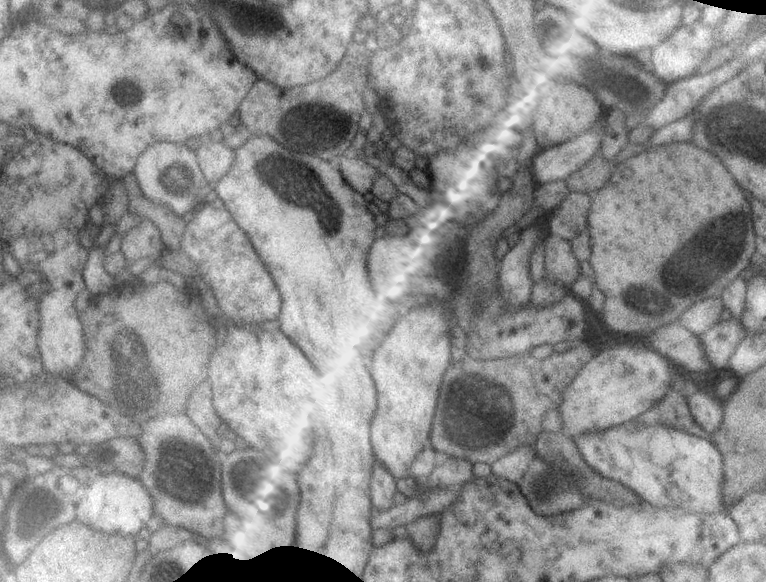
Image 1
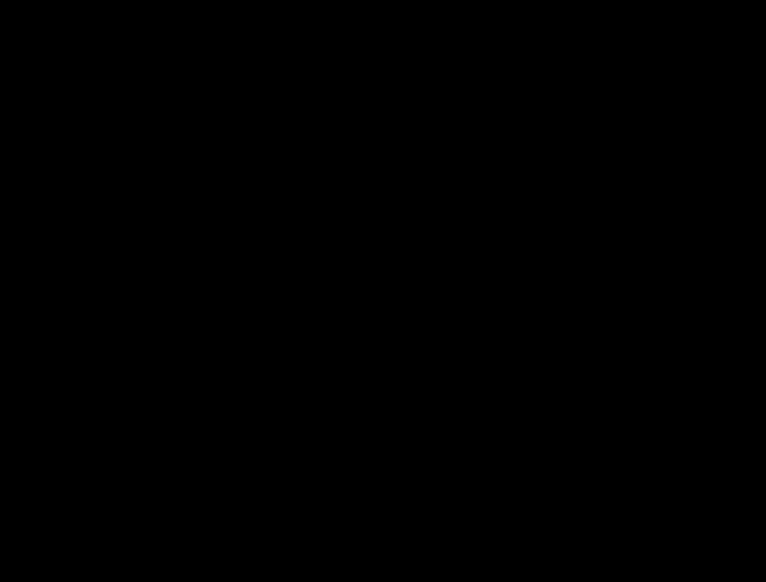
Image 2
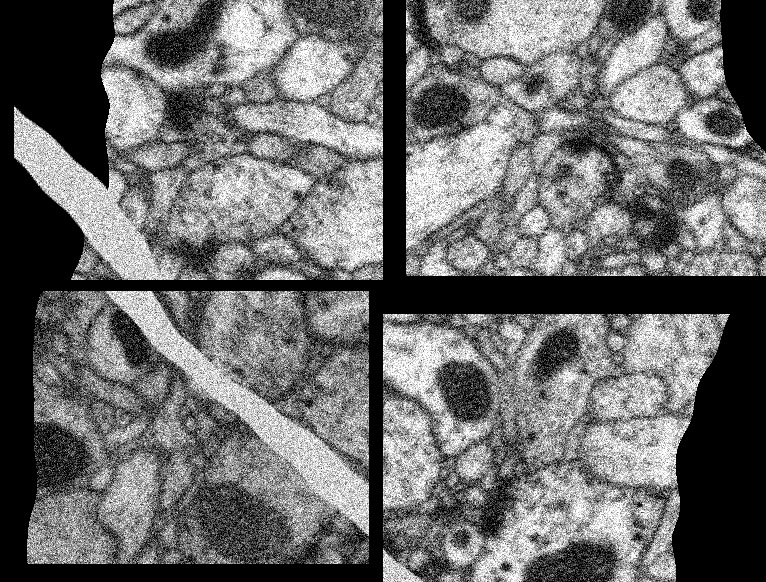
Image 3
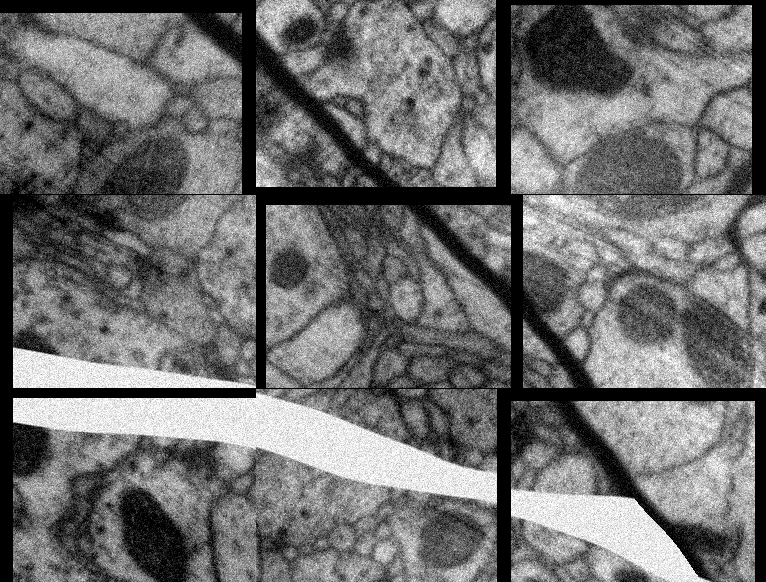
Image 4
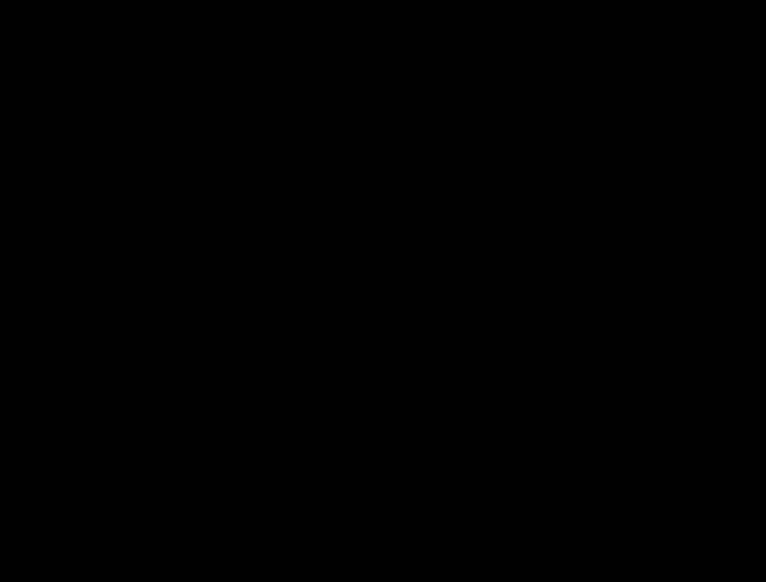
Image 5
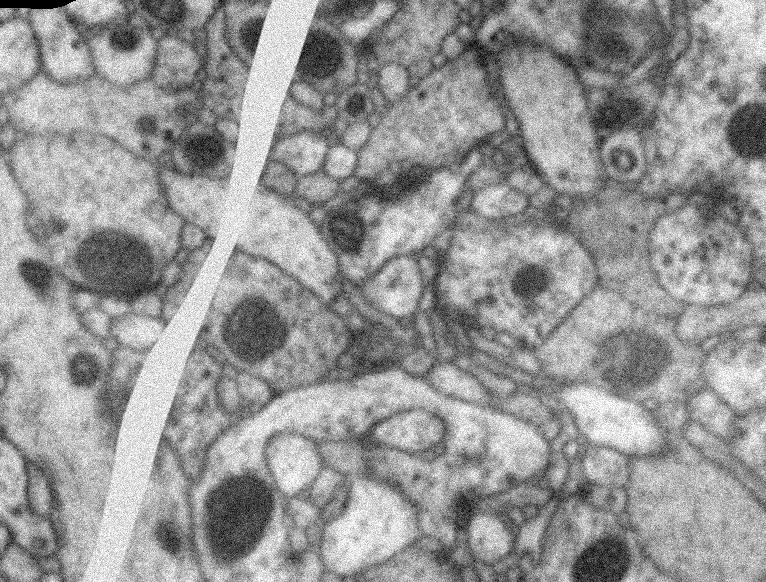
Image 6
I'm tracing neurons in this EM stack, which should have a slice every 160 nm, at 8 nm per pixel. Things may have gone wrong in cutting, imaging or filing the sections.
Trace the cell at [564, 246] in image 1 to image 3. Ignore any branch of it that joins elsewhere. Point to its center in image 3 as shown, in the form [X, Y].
[451, 98]

